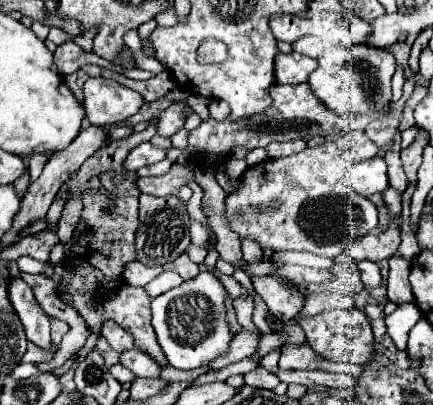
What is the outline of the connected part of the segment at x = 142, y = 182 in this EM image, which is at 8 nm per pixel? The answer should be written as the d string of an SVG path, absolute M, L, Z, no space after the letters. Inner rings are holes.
M173 163L171 171L165 173L163 177L141 177L137 185L141 193L167 197L167 195L175 195L183 185L187 185L189 179L193 179L193 171L179 163Z

